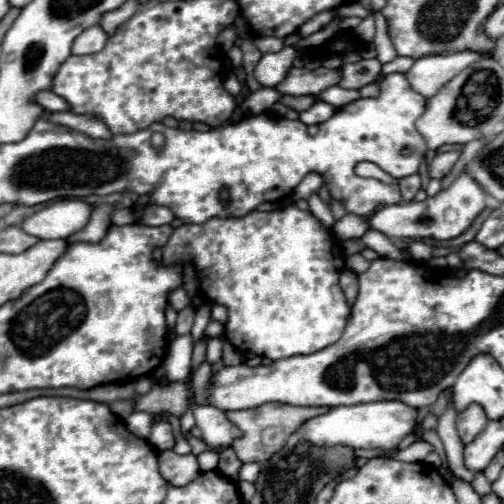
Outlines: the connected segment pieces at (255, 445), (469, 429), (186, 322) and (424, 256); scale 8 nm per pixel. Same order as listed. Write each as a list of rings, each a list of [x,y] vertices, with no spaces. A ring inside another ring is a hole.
[[[264,403],[262,407],[256,407],[252,411],[226,411],[228,419],[232,425],[236,425],[242,431],[242,437],[236,439],[236,455],[242,463],[248,461],[258,461],[264,463],[274,455],[274,451],[282,449],[286,439],[302,427],[312,417],[324,415],[330,411],[330,407],[294,407],[294,405],[284,405],[284,403]]]
[[[468,407],[462,415],[458,415],[458,435],[462,443],[472,443],[486,429],[486,425],[488,419],[484,417],[482,407]]]
[[[186,307],[178,313],[178,321],[176,321],[176,333],[178,335],[186,335],[190,333],[192,329],[192,323],[194,323],[194,307]]]
[[[408,241],[406,245],[410,247],[410,253],[412,253],[414,261],[428,261],[432,257],[432,245],[428,245],[428,243]]]

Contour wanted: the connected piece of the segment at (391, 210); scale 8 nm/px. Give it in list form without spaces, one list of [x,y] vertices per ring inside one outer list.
[[[462,173],[448,189],[444,189],[436,197],[428,197],[420,203],[412,201],[412,203],[402,203],[402,205],[388,205],[388,207],[382,207],[380,211],[376,211],[368,219],[348,213],[344,219],[336,221],[334,235],[338,241],[340,239],[346,241],[346,239],[362,237],[368,229],[376,229],[376,231],[380,231],[392,239],[426,239],[426,237],[432,237],[432,239],[446,241],[446,239],[452,239],[452,237],[458,237],[460,233],[464,233],[484,207],[486,207],[486,193],[468,173]]]

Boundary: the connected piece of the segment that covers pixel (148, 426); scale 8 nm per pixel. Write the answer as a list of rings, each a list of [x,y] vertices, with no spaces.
[[[134,411],[132,415],[126,417],[126,429],[140,439],[148,439],[148,435],[152,431],[152,415],[142,413],[142,411]]]

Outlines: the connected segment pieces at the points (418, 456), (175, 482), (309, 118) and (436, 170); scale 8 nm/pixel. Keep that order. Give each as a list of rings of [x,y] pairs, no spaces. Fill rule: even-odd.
[[[416,441],[412,443],[410,447],[402,449],[402,451],[396,451],[396,453],[384,453],[382,457],[386,459],[398,459],[398,461],[424,461],[424,457],[434,451],[434,447],[426,441]]]
[[[162,451],[158,461],[160,461],[162,477],[172,487],[184,487],[184,485],[188,485],[192,479],[196,479],[200,475],[198,461],[196,461],[196,457],[192,453],[190,455],[178,455],[174,451]]]
[[[316,101],[308,111],[302,111],[300,113],[300,121],[304,125],[320,125],[324,123],[326,119],[330,119],[334,115],[334,107],[330,103],[324,103],[324,101]]]
[[[446,151],[446,153],[436,153],[428,165],[428,175],[432,179],[442,179],[450,169],[452,165],[458,161],[462,151]]]

